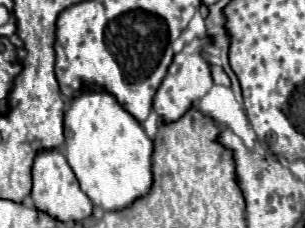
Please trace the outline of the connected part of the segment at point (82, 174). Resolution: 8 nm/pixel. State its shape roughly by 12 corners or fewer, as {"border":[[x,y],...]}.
{"border":[[99,85],[65,111],[65,157],[105,211],[151,187],[153,141]]}

